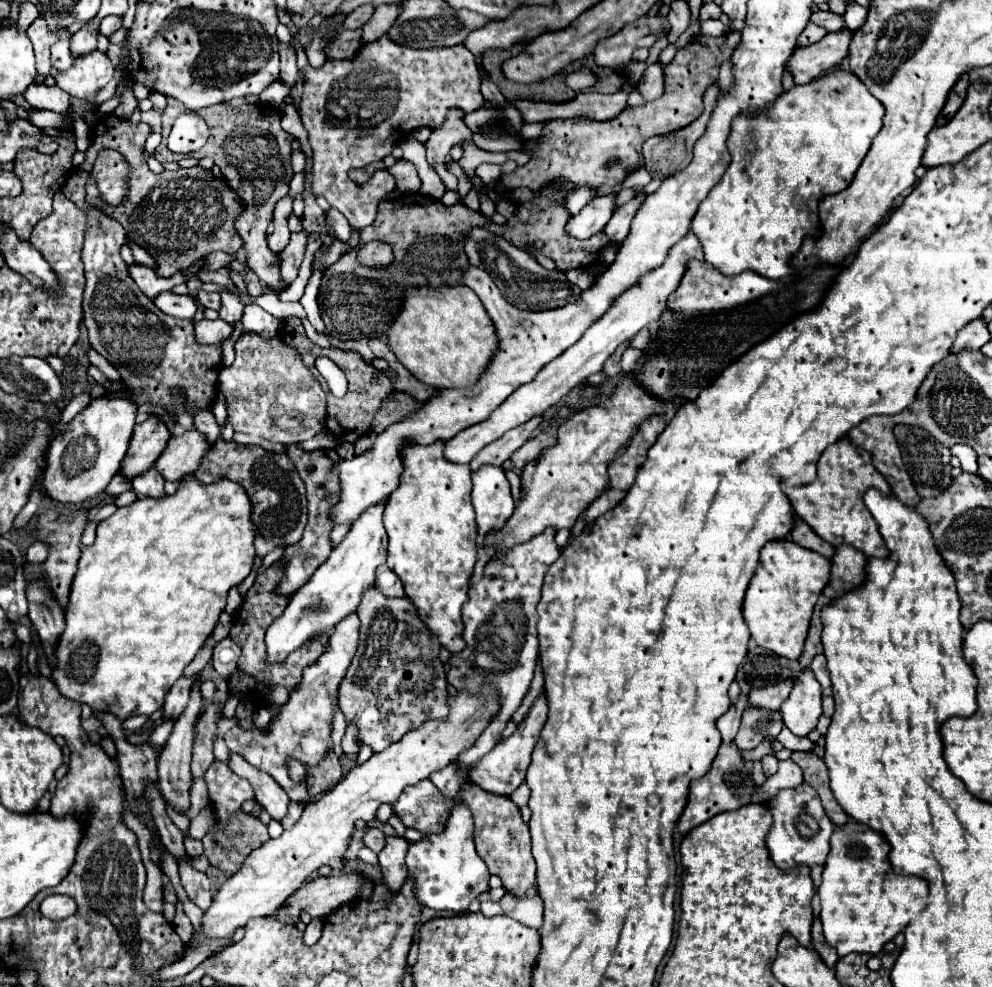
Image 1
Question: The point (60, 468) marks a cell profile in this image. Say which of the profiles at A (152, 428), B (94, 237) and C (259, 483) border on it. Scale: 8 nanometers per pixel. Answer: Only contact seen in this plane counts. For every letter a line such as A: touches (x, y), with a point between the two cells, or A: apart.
A: touches (127, 448)
B: touches (122, 397)
C: apart

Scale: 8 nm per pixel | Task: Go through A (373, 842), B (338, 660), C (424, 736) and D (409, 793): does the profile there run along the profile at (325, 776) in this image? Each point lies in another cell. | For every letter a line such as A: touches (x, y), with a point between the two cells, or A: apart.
A: apart
B: touches (319, 760)
C: touches (328, 790)
D: apart

